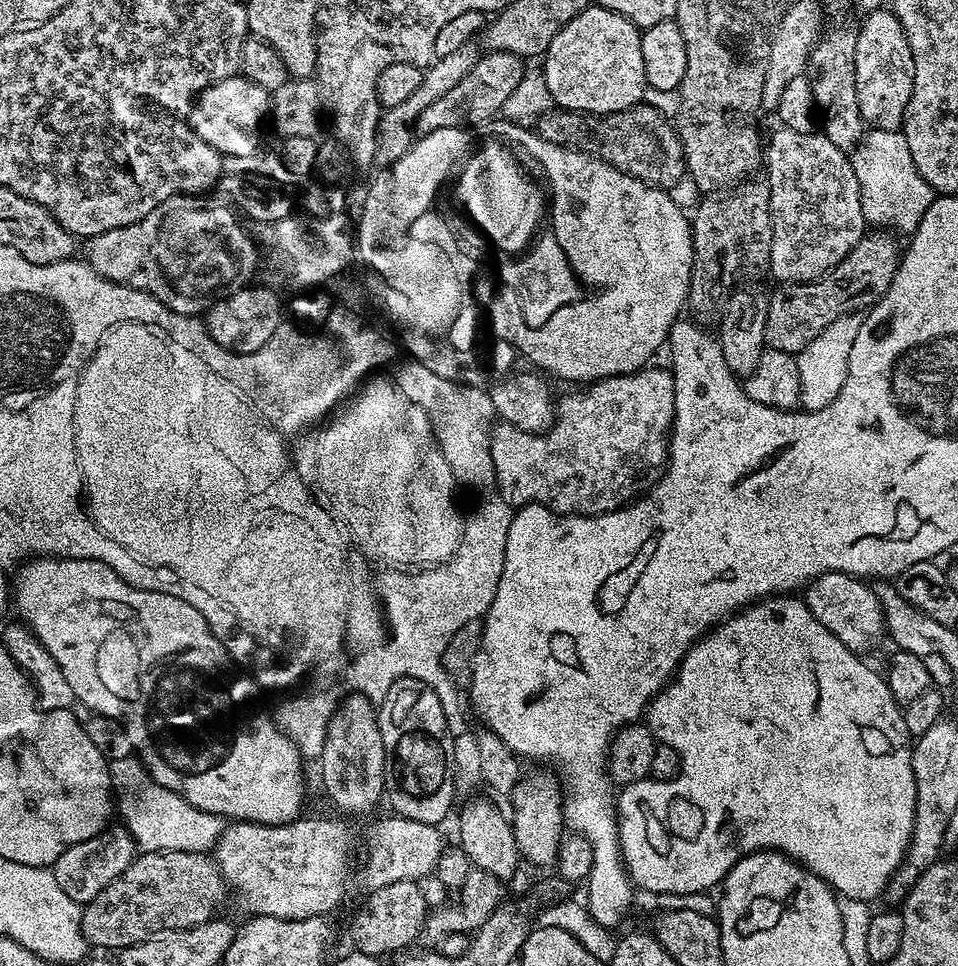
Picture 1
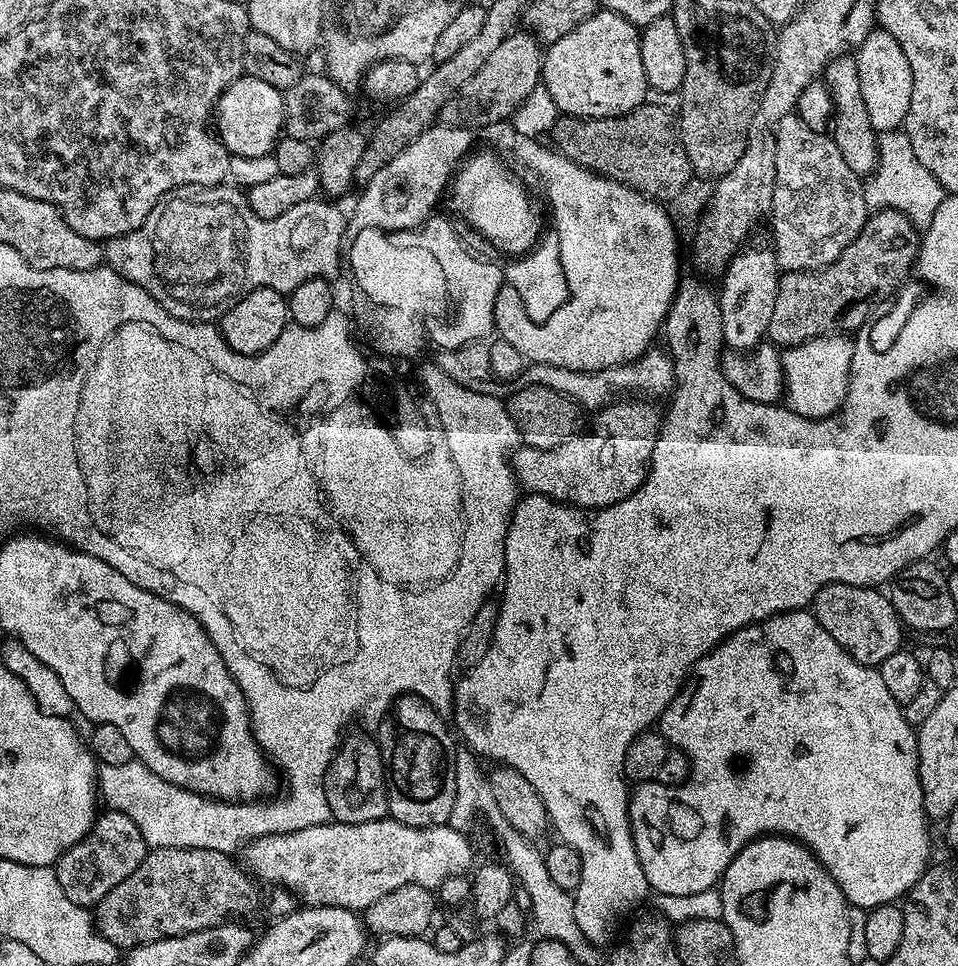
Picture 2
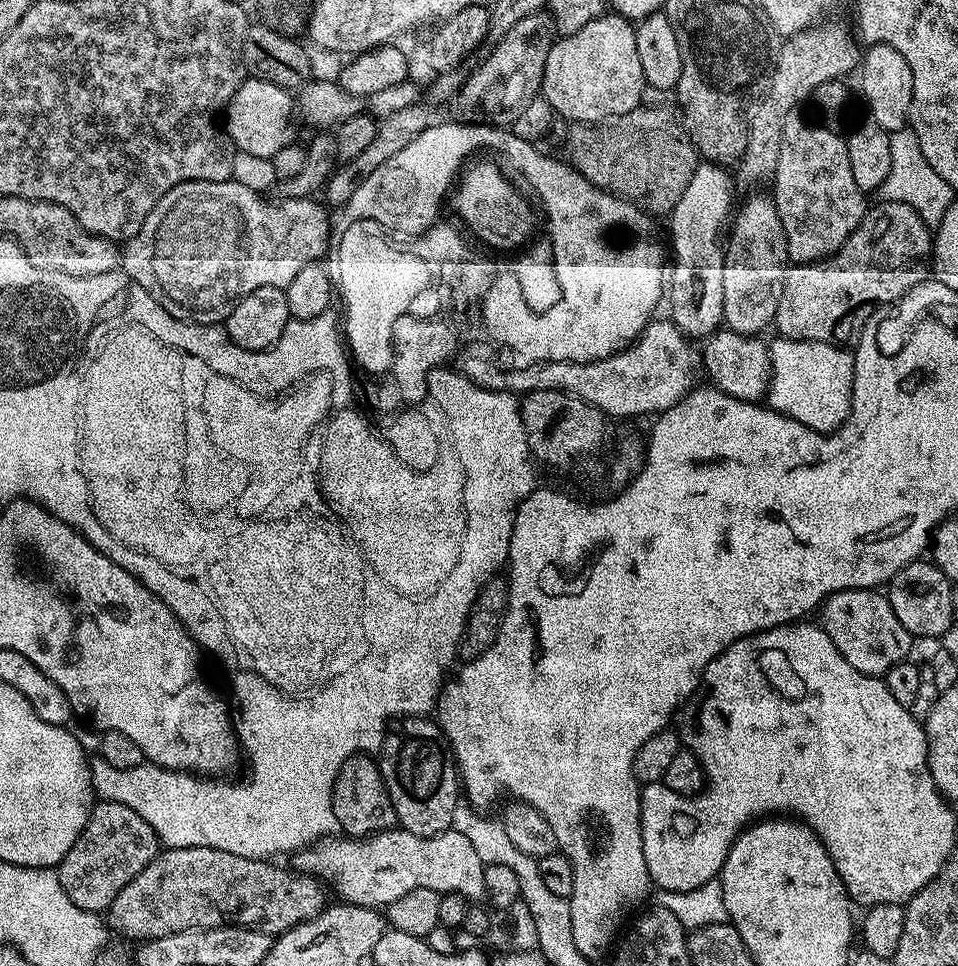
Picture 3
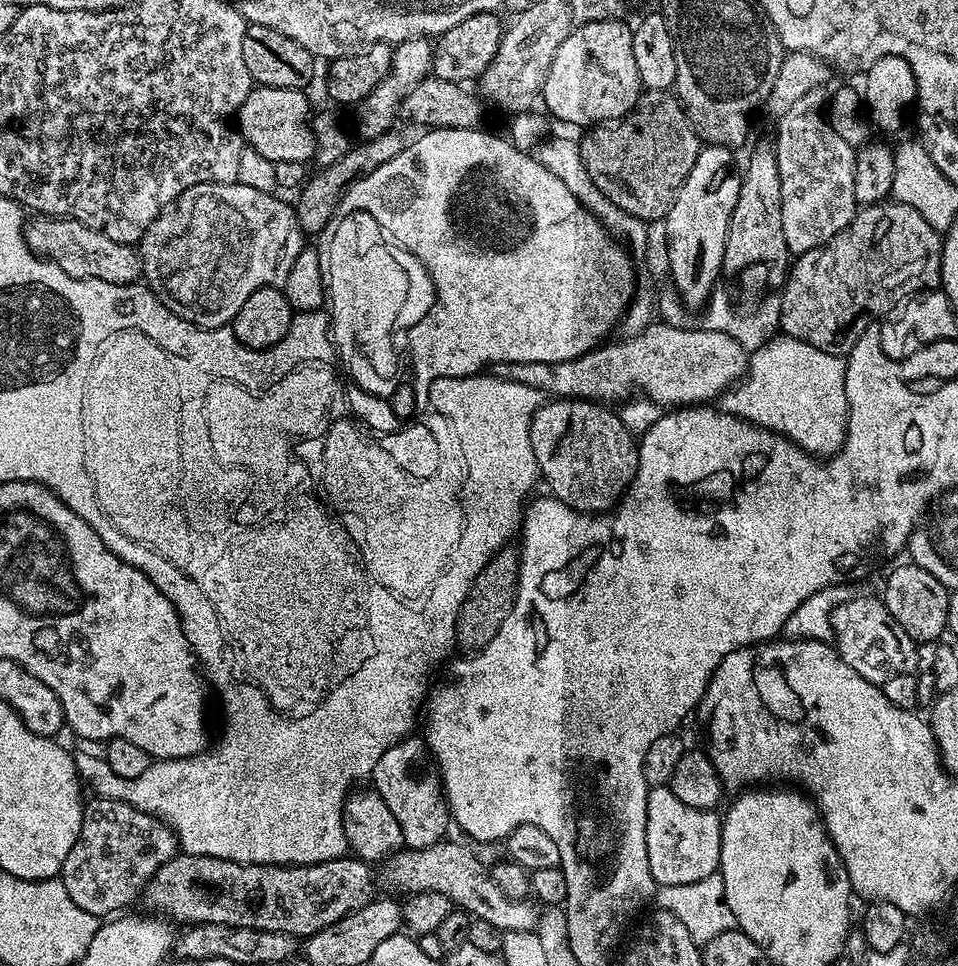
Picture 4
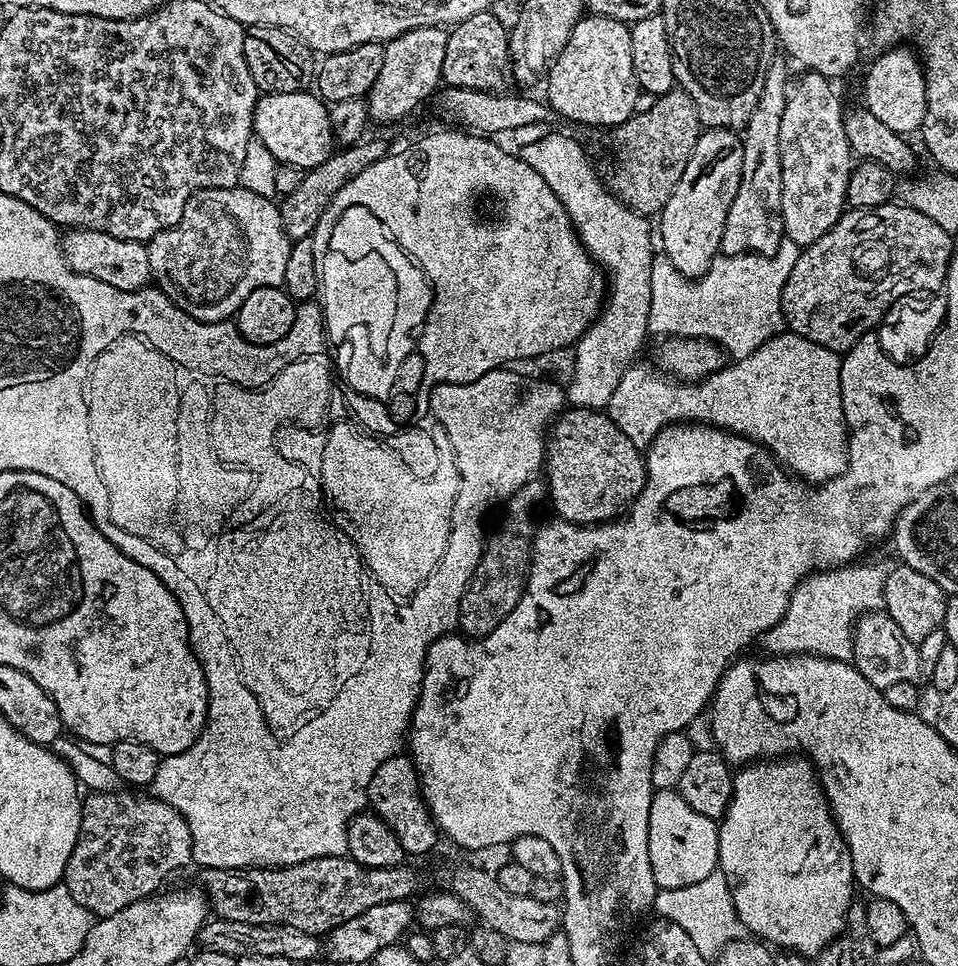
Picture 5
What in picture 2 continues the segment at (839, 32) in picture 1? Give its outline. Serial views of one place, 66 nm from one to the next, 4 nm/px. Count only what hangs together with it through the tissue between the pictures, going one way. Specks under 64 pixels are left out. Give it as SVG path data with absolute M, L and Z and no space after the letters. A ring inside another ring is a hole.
M855 55L835 56L828 61L822 73L822 79L828 87L828 96L832 100L833 113L830 117L832 141L838 146L846 166L850 166L850 170L854 170L856 176L867 178L878 166L880 137L872 128L870 114L866 114L866 102L862 102L862 86L858 82Z

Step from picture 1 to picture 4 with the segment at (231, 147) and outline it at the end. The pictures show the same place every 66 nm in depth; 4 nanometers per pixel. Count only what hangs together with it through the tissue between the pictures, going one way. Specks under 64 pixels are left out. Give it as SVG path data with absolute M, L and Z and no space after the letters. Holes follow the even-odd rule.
M253 87L238 113L238 131L244 137L245 145L258 150L262 158L271 160L273 164L311 161L316 154L316 134L314 124L308 121L308 100L304 95L305 93L298 88Z

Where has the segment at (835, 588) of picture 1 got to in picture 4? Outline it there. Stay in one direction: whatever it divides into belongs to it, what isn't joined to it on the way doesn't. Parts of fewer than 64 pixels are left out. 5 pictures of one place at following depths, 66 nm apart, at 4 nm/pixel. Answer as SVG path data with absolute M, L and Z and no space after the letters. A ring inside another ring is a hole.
M853 595L839 604L832 612L832 634L834 647L846 662L846 666L862 674L866 682L882 686L898 674L917 671L917 641L910 634L906 634L902 626L898 626L894 614L890 614L883 599Z

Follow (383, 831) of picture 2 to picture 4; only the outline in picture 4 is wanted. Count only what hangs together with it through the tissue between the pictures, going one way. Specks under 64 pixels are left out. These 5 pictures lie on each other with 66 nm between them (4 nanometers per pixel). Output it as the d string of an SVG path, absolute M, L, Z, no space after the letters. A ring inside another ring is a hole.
M441 842L429 848L408 848L393 854L387 861L388 869L384 872L384 880L396 892L411 894L414 892L433 892L446 894L457 909L463 910L477 920L490 922L501 934L514 930L533 931L536 927L538 908L528 900L511 900L498 890L492 880L492 873L467 848L469 845L448 844Z

